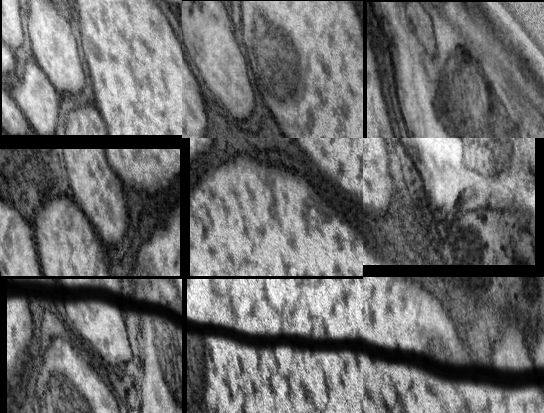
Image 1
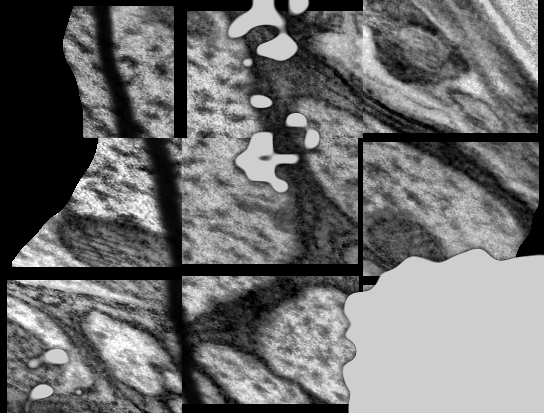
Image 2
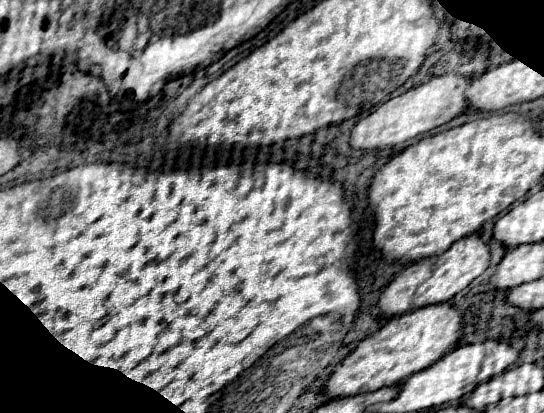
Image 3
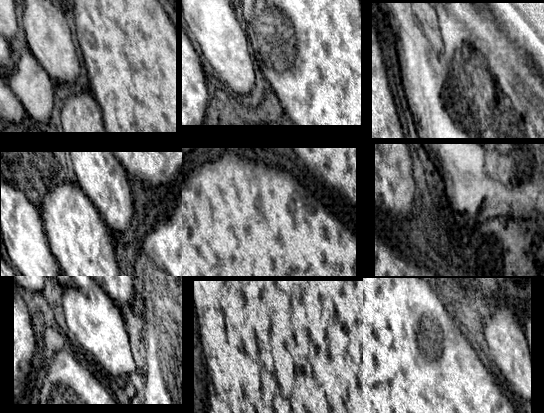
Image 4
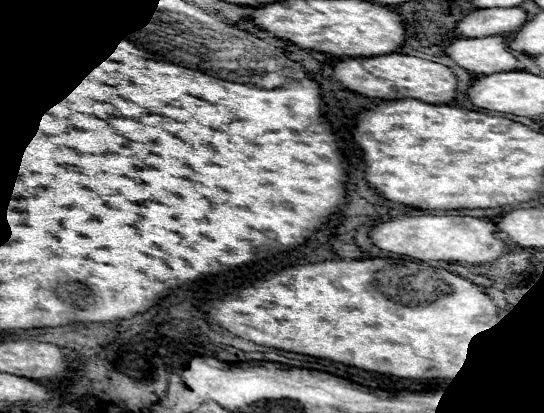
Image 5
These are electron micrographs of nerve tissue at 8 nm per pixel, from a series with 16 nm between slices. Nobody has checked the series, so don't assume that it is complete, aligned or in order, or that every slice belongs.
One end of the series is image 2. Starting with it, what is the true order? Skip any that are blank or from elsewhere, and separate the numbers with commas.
2, 1, 4, 5, 3

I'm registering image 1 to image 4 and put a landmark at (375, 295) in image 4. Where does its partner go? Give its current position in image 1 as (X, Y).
(385, 316)

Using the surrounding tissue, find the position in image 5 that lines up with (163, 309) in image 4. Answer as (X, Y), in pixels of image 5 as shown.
(232, 46)

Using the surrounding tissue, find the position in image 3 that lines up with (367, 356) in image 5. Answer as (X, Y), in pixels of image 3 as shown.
(300, 32)

